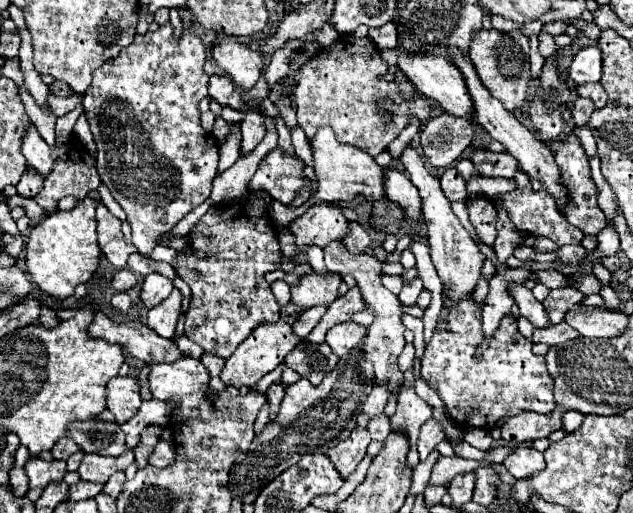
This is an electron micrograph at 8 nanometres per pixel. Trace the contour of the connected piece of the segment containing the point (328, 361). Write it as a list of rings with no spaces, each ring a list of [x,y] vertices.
[[[305,339],[285,357],[285,365],[295,369],[301,377],[309,379],[313,385],[317,385],[327,373],[335,369],[339,357],[333,355],[327,343],[309,345],[309,349],[301,349],[301,345],[305,345]]]

